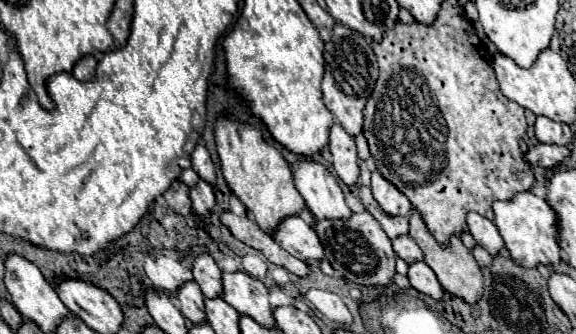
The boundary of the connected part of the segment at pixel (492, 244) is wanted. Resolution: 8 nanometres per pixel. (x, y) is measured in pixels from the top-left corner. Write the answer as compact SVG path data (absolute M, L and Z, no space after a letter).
M469 212L467 214L467 226L469 226L469 232L473 234L475 242L479 246L483 246L489 254L497 254L503 248L497 226L489 218L485 218L477 212Z

